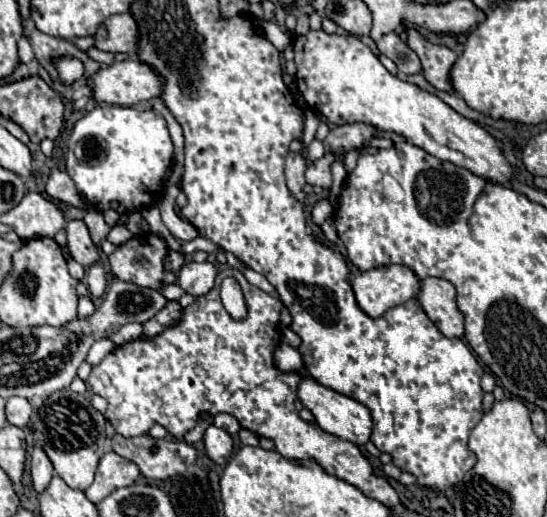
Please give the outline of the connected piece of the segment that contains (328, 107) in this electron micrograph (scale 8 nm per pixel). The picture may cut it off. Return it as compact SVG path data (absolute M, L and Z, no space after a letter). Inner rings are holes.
M309 30L309 34L295 38L293 46L297 88L301 90L305 102L329 124L367 122L379 130L401 134L409 142L427 150L431 156L467 168L485 180L511 184L515 166L505 158L497 138L493 138L477 122L457 114L435 94L389 74L371 48L357 36L337 36L325 34L323 30Z

